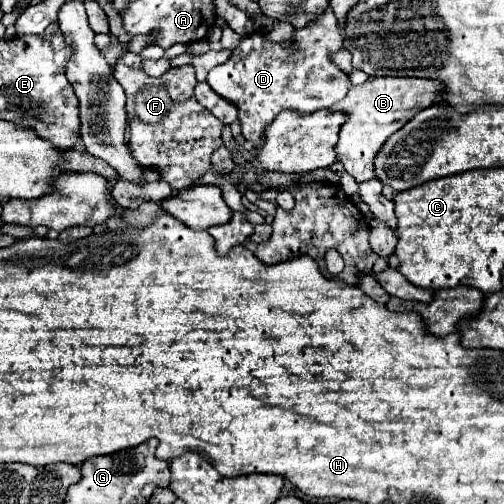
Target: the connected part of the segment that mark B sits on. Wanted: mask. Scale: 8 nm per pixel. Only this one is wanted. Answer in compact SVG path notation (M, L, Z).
M374 77L364 85L352 87L338 105L330 107L330 111L346 113L346 123L340 129L340 137L334 149L336 159L358 183L374 179L374 157L378 155L378 149L382 149L386 139L402 129L406 121L410 121L420 109L426 109L432 103L440 103L442 87L444 85L436 79L420 77Z

